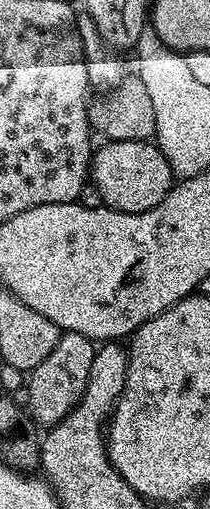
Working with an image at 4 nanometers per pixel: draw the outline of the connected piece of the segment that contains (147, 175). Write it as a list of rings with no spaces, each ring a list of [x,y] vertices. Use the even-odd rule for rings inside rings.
[[[124,140],[123,142],[103,141],[103,146],[93,151],[90,163],[89,177],[92,184],[100,192],[103,203],[120,212],[144,212],[153,206],[158,206],[160,200],[170,191],[176,175],[170,171],[168,160],[160,152],[160,148],[153,141]]]

